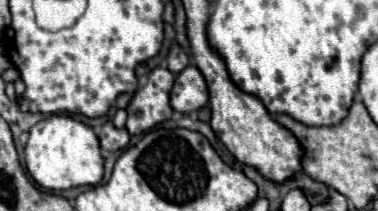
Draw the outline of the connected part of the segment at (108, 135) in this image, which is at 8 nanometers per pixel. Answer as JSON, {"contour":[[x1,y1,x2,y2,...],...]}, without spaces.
{"contour":[[107,121,101,127,99,143,101,143,101,149,105,151,119,151,129,143,129,133,125,129,117,129,111,121]]}

